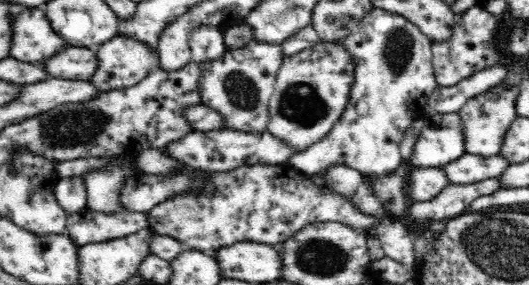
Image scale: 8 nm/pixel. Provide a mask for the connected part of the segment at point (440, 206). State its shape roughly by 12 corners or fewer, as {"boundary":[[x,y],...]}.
{"boundary":[[497,178],[449,184],[427,202],[411,203],[405,217],[440,226],[467,212],[479,196],[501,190]]}

